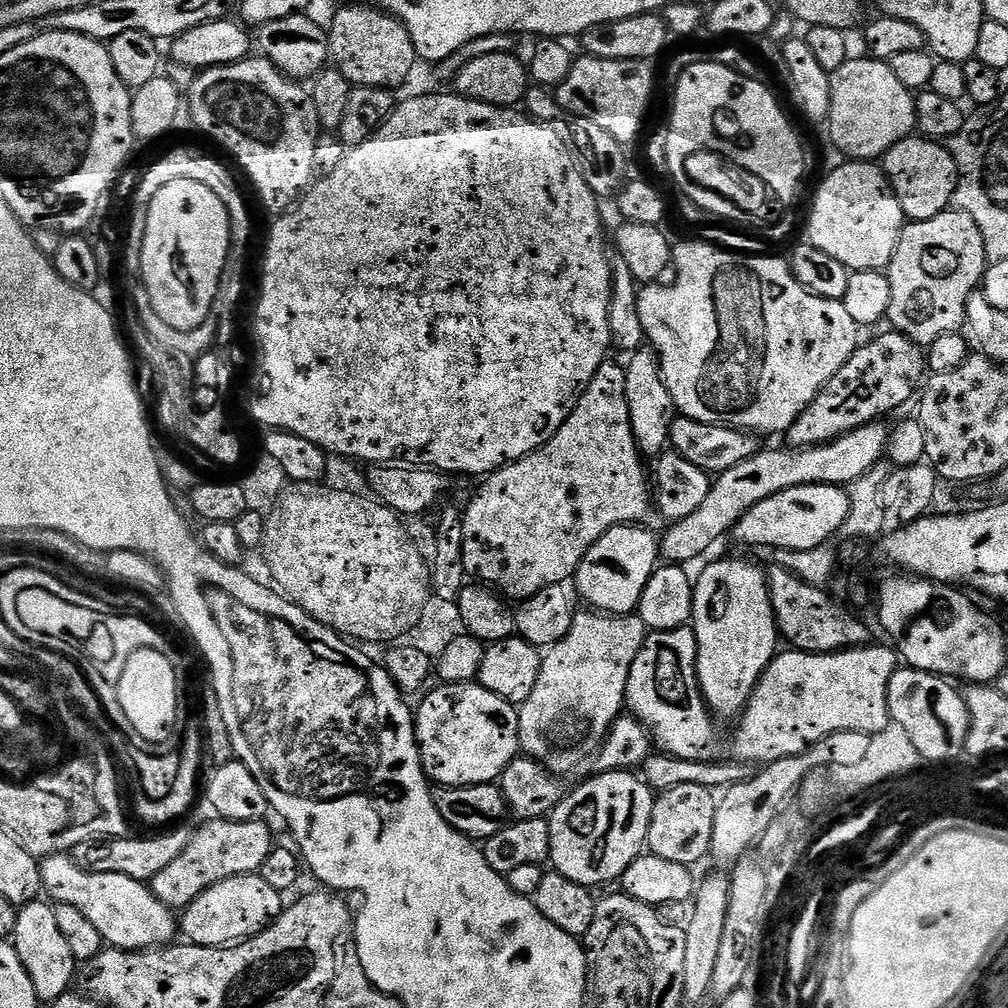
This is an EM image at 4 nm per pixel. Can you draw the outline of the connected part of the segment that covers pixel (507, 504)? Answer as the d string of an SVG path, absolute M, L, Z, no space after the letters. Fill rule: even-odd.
M606 362L602 366L598 366L594 378L590 378L590 382L584 387L584 391L573 403L572 412L566 418L564 425L558 430L558 434L554 434L554 438L550 438L541 448L537 448L529 456L523 456L521 460L516 460L514 463L507 464L504 468L491 473L481 483L485 484L477 490L476 497L468 504L468 509L465 507L462 512L464 518L462 558L466 562L466 570L473 581L495 590L501 597L507 598L509 601L511 601L510 599L513 602L529 600L534 594L538 594L538 590L542 590L546 586L554 586L563 580L572 580L582 562L582 558L588 553L590 546L594 546L594 542L598 542L598 538L602 538L602 534L606 534L612 528L617 528L620 524L639 525L644 522L648 515L653 515L654 496L650 491L650 478L649 475L647 478L643 466L640 465L642 453L636 447L636 439L630 426L630 410L626 402L626 374L624 370L625 365L623 363L612 364L612 362Z

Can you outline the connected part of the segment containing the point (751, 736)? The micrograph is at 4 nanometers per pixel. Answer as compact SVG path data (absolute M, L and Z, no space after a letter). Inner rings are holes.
M873 642L867 646L853 646L843 652L784 651L773 656L768 663L768 669L760 675L752 697L738 717L740 725L732 740L731 752L735 759L763 766L778 758L802 754L814 742L835 732L854 730L873 736L887 726L890 721L888 687L898 667L897 653L891 647L883 648L879 642Z

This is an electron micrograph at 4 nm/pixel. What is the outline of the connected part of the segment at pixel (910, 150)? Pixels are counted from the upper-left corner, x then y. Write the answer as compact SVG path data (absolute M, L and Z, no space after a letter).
M927 138L899 140L890 151L884 153L882 171L909 221L934 218L940 212L949 211L956 195L958 173L954 158L943 143Z

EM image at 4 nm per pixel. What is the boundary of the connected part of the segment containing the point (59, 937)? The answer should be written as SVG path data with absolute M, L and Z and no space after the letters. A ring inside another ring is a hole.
M48 902L40 903L25 904L17 911L16 929L12 931L11 939L15 943L18 958L22 958L22 966L26 966L26 974L30 974L36 997L41 1002L51 1002L71 989L68 987L76 976L78 961L74 954L70 954L70 946L62 930L58 930L55 907Z

